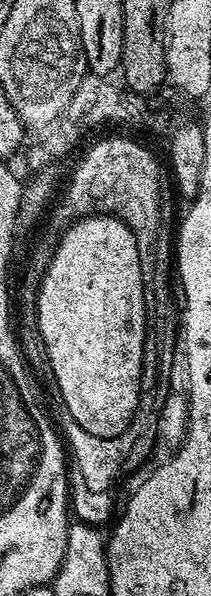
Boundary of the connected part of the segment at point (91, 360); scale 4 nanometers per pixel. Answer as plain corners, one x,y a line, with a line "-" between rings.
93,213
85,215
83,218
77,219
70,227
59,236
59,243
56,246
56,251
53,253
52,260
49,263
49,267
45,270
43,279
40,280
40,289
36,292
36,328
40,330
40,337
45,341
46,353
49,355
50,366
54,371
54,377
57,378
58,388
62,391
62,398
66,401
66,409
70,411
70,417
74,417
74,421
78,421
78,425
82,425
82,429
86,429
86,433
94,433
94,437
102,437
103,439
109,439
110,437
118,437
126,430
127,427
132,424
132,418
134,413
138,409
140,404
140,384
145,378
146,366
144,364
144,331
145,331
145,312
144,312
144,293
143,293
143,281
142,281
142,269
140,268
139,259
139,245
135,241
135,236
132,233
132,229
126,226
122,220
117,219
115,215

